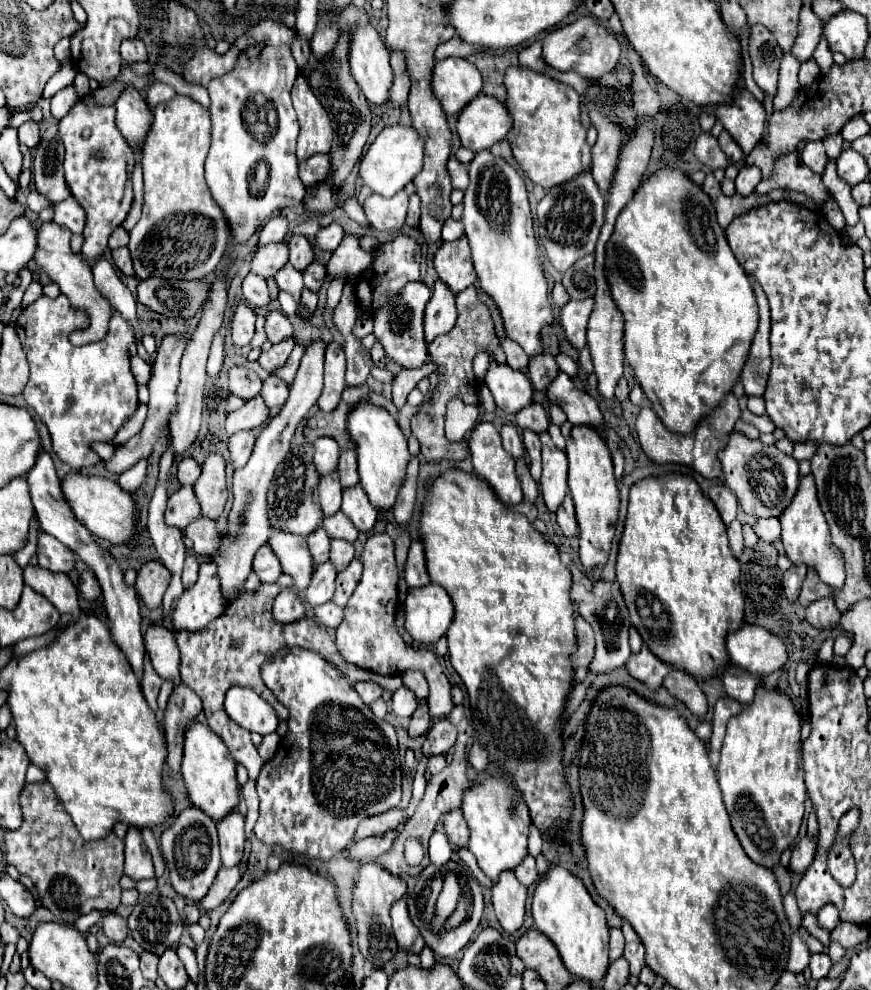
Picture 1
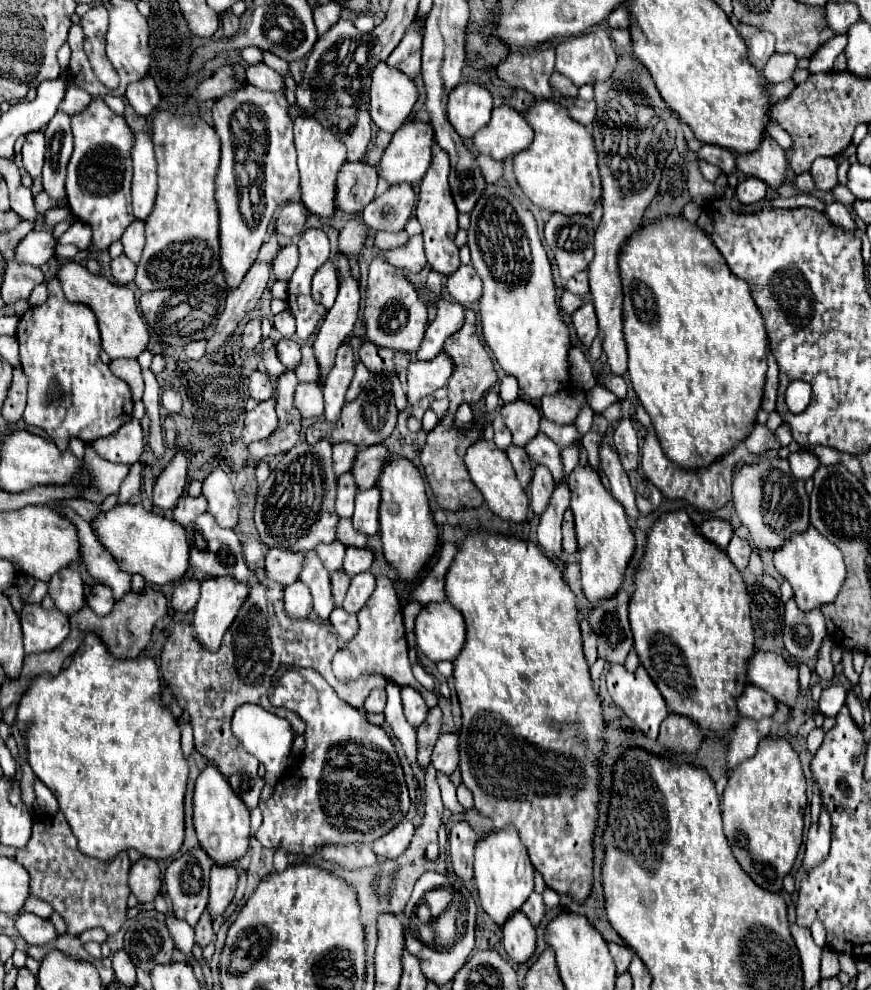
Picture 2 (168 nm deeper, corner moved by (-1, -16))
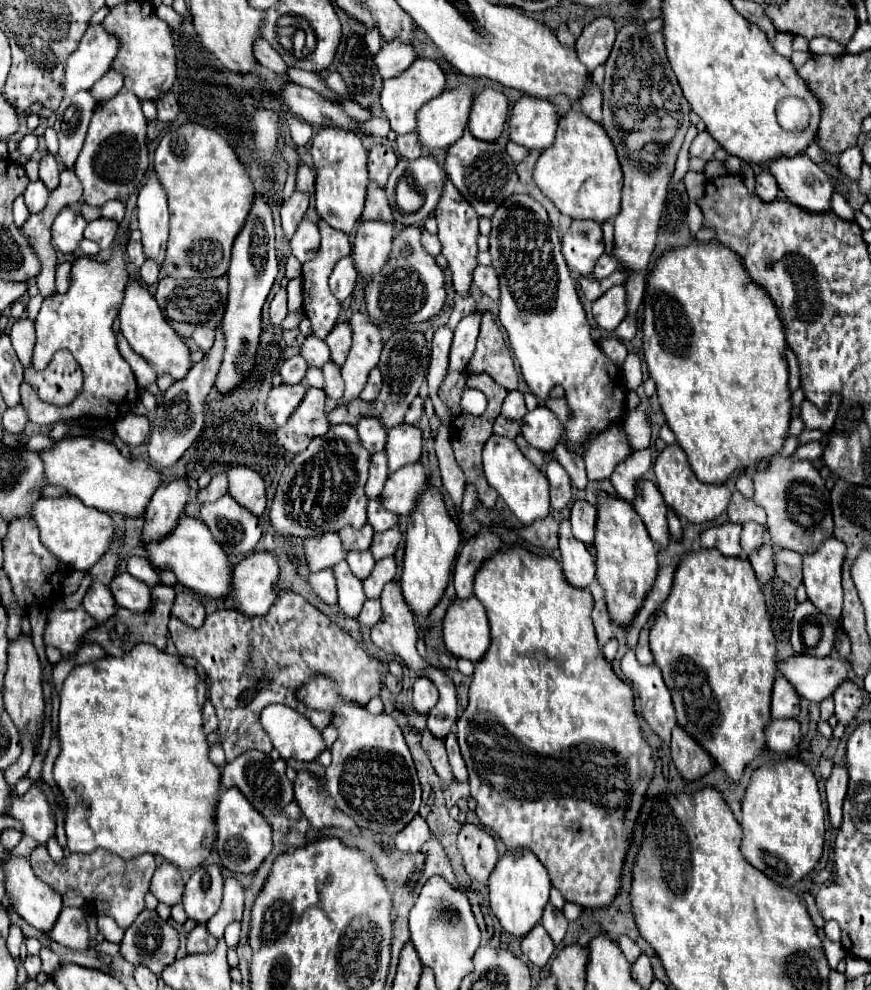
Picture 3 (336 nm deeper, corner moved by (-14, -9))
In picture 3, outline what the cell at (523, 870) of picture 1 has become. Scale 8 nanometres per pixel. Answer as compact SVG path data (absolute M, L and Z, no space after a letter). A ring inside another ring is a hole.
M547 903L547 907L543 909L543 917L541 917L541 925L547 929L547 933L551 935L551 939L555 943L561 943L567 931L567 919L563 915L563 911L555 909L551 903Z

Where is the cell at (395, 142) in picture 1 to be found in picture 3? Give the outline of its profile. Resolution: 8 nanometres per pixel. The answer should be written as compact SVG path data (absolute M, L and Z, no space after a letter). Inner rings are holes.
M457 87L443 91L439 97L431 99L419 109L417 137L425 153L429 151L431 155L437 155L461 137L467 125L467 113L473 95L473 89Z

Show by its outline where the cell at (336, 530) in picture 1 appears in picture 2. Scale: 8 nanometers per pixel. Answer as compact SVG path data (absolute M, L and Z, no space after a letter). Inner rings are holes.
M340 520L338 524L338 540L346 546L356 546L356 548L364 548L366 546L366 536L362 532L358 532L356 528L352 528L352 520Z

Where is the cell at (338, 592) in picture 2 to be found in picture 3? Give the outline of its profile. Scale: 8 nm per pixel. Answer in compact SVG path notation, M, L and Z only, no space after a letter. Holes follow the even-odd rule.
M369 551L347 553L347 563L349 563L349 567L351 567L351 573L355 573L355 577L357 577L359 581L363 581L363 579L371 573L371 569L373 569L373 565L375 565L375 561L373 561L373 557L371 557Z

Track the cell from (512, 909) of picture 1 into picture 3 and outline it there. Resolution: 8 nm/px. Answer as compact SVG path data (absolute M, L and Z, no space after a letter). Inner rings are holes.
M535 925L525 937L521 937L521 951L537 967L545 967L555 951L555 943L543 925Z

